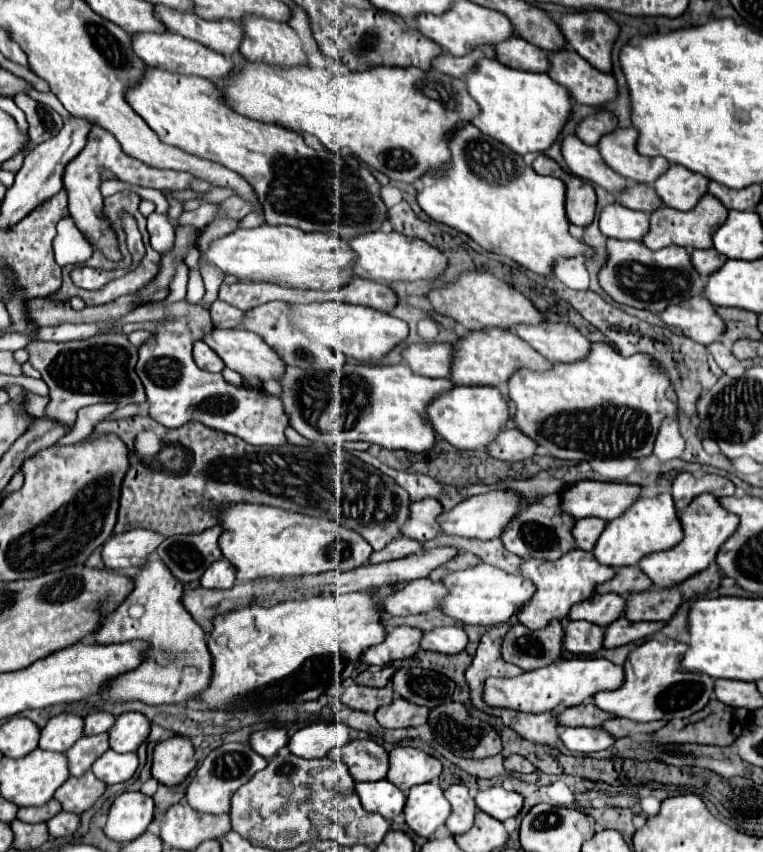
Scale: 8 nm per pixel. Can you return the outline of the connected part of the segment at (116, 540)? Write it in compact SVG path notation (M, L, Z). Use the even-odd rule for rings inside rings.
M132 529L128 533L114 535L104 543L102 557L108 569L124 569L124 567L144 567L156 547L164 541L156 531Z

